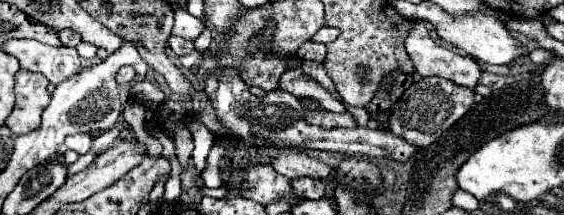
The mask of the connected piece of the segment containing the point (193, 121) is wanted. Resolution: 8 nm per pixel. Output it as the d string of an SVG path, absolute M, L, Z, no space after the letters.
M187 117L185 119L189 131L193 133L195 139L195 149L193 149L193 165L197 167L197 173L201 173L205 169L205 159L211 151L211 145L215 141L215 135L199 121L199 117Z

